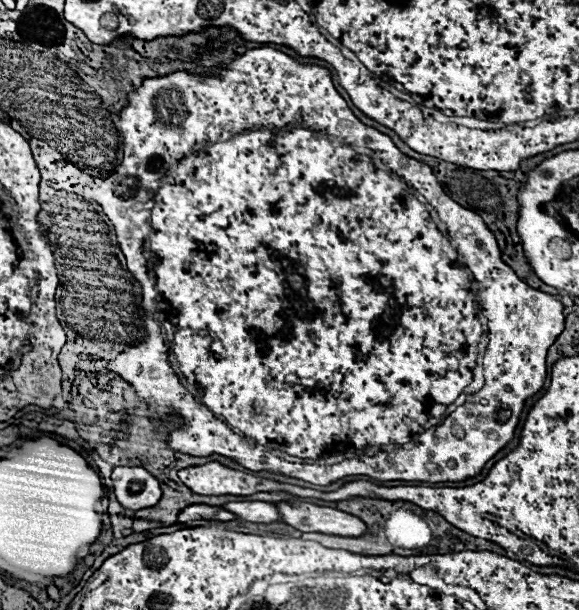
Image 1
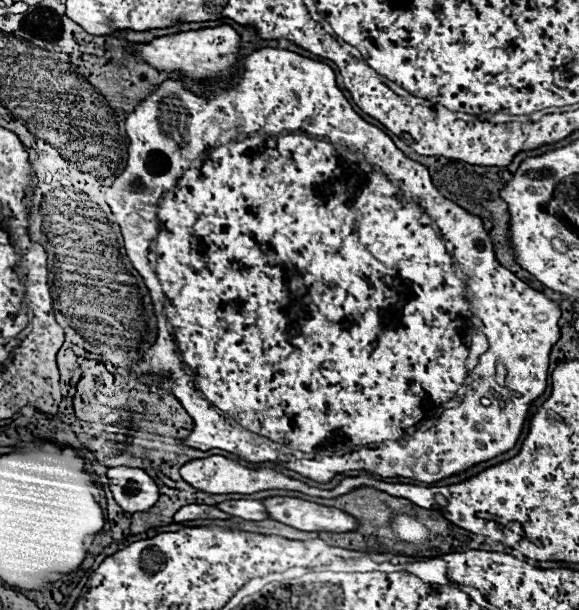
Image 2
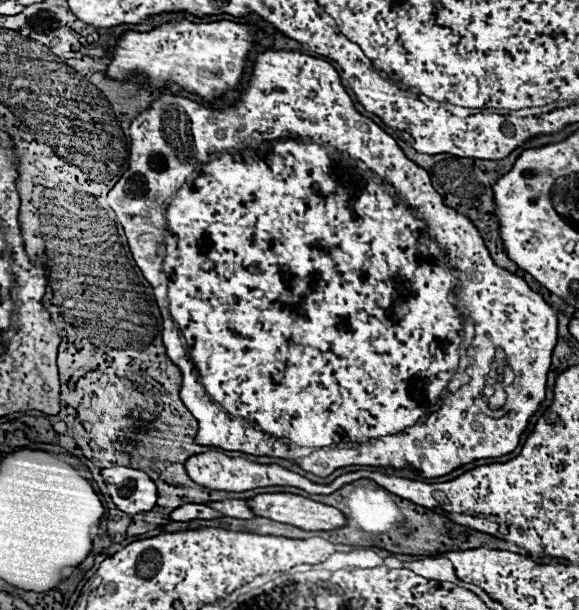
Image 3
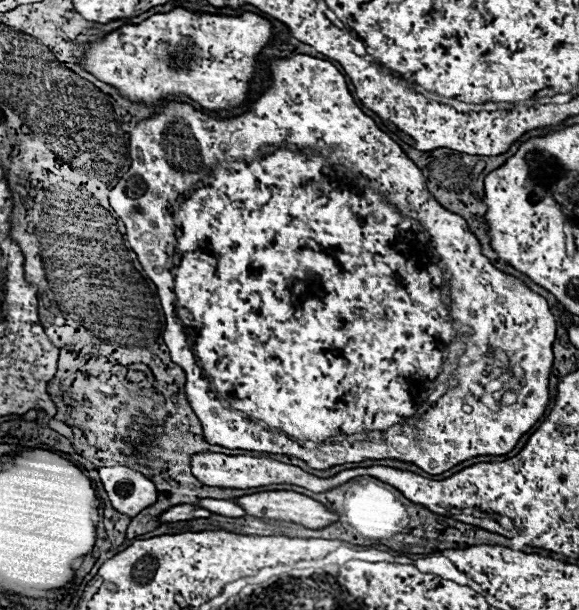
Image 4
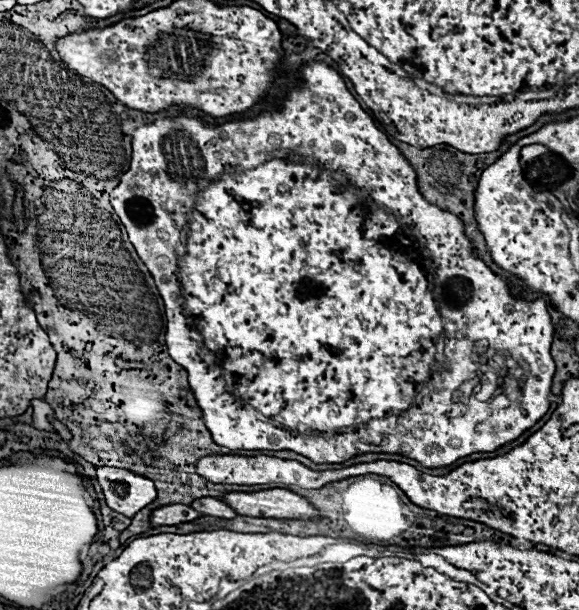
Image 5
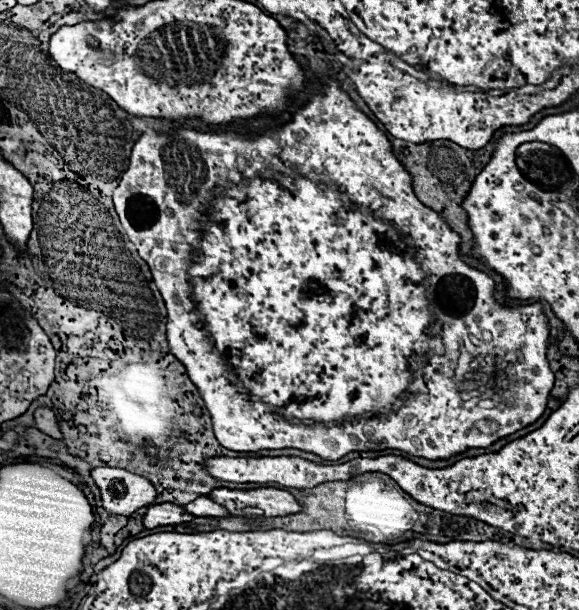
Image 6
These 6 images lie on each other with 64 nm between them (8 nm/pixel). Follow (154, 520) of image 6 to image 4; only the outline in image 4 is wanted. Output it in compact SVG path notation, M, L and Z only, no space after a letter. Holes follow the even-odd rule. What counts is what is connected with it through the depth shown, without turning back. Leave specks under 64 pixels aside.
M178 504L160 516L162 522L182 522L182 520L194 520L194 518L210 518L210 512L202 510L198 504Z

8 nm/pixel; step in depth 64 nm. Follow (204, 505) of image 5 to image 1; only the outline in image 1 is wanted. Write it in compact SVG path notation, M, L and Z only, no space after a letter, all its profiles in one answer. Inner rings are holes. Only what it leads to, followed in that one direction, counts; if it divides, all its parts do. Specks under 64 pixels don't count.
M228 502L224 508L232 514L236 514L242 520L256 522L256 524L276 524L282 522L278 508L270 502Z

